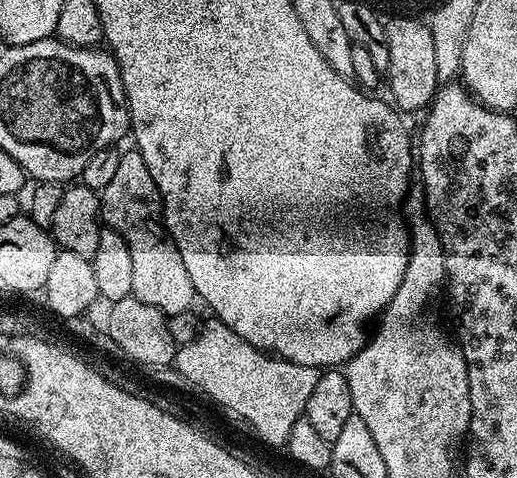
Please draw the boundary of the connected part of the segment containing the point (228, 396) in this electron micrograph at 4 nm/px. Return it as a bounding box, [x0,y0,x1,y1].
[175,320,322,447]

